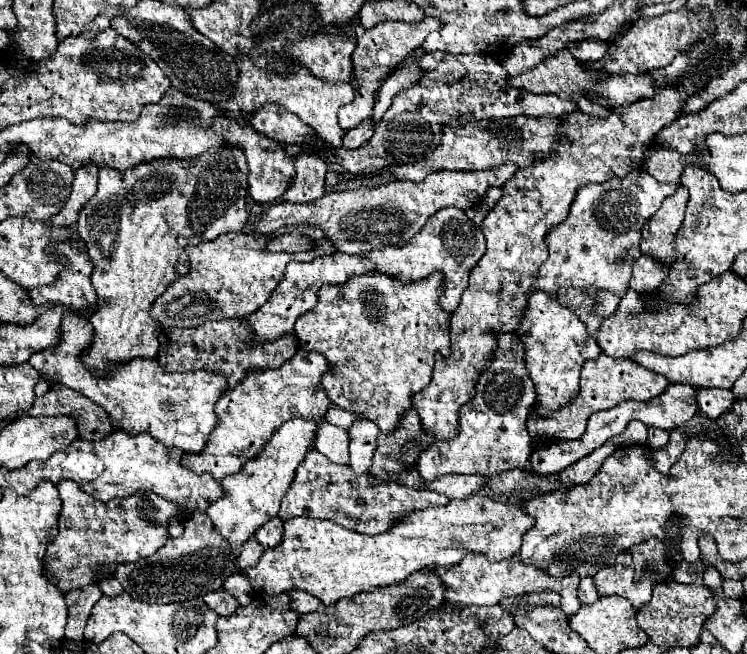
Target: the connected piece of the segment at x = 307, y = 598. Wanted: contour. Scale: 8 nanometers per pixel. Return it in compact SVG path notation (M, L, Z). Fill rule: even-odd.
M290 590L286 592L290 596L290 606L292 610L296 610L298 614L306 614L306 612L316 612L322 602L318 598L312 598L312 594L304 594L300 590Z

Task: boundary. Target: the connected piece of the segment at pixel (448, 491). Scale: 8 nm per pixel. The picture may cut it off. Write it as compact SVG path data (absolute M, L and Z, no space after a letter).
M444 474L432 482L424 482L430 490L436 490L448 498L466 498L488 484L490 476L464 476L464 474Z

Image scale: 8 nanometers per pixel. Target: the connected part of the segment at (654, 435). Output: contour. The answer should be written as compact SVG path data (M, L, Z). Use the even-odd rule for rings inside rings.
M648 428L648 444L652 448L664 448L668 444L668 432L660 428Z

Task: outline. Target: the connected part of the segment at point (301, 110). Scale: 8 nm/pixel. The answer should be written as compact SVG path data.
M240 56L236 58L236 64L240 68L240 80L238 80L238 86L234 90L234 96L226 102L220 102L218 108L232 120L240 122L240 124L248 124L248 114L262 108L266 102L276 102L280 106L284 106L288 112L296 114L302 122L306 122L308 126L312 126L318 134L318 138L322 142L326 142L328 146L332 148L340 148L342 146L342 136L344 136L344 130L338 126L338 108L352 102L354 98L354 88L348 84L348 82L342 82L342 84L326 84L318 78L314 78L308 70L304 68L294 68L294 74L288 76L288 78L282 78L282 76L276 76L272 70L260 70L252 64L250 58L246 56Z

